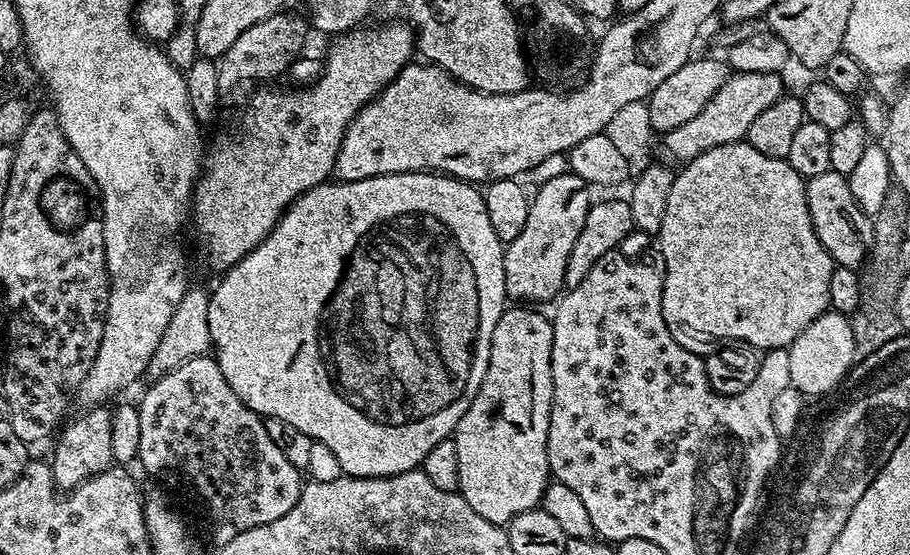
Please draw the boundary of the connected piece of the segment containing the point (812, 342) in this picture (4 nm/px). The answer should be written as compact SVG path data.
M825 310L810 326L798 333L787 349L790 358L791 387L803 392L805 397L823 397L825 394L839 389L845 376L853 368L857 334L852 333L852 324L847 315L835 310Z

